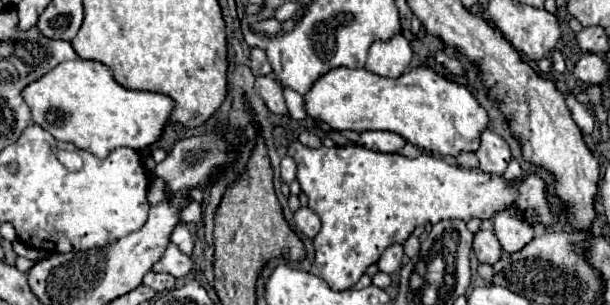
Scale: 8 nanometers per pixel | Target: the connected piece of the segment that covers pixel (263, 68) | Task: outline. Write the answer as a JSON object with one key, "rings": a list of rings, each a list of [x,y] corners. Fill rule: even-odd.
{"rings":[[[252,48],[252,52],[250,52],[250,68],[252,68],[254,76],[270,76],[272,74],[272,66],[268,62],[268,56],[260,48]]]}

